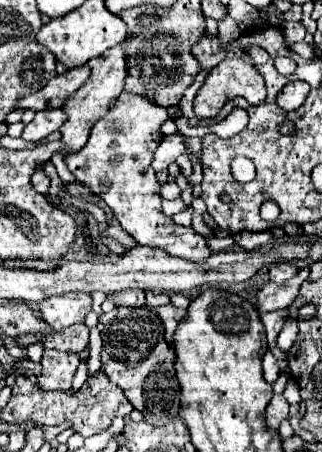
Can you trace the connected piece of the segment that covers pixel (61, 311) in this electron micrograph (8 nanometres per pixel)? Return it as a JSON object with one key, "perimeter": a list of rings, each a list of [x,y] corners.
{"perimeter":[[[66,292],[60,296],[48,296],[36,304],[40,318],[60,332],[72,324],[84,322],[92,310],[92,298],[86,292]]]}

